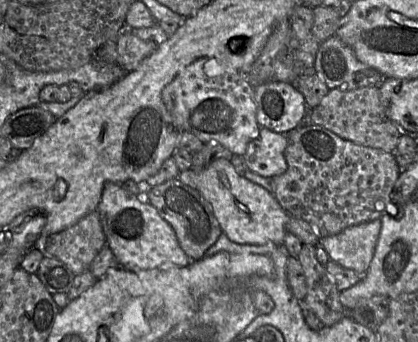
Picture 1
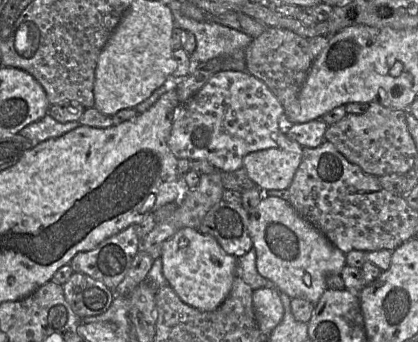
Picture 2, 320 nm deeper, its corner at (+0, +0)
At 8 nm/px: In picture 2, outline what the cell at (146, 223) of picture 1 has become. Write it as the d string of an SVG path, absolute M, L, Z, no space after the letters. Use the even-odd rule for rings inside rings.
M182 228L167 240L161 255L169 286L186 304L201 311L214 311L228 296L236 275L238 258L226 253L217 240L194 228Z

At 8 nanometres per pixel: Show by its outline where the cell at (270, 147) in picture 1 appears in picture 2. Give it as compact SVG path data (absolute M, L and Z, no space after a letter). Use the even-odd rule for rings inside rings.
M283 128L279 132L278 147L248 153L243 158L243 167L260 189L288 189L302 155L303 147L290 139Z

